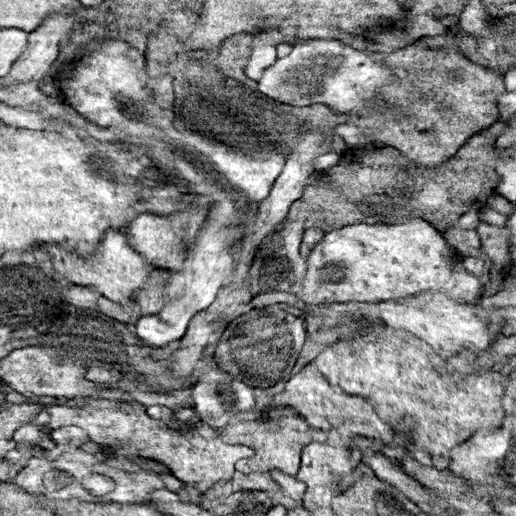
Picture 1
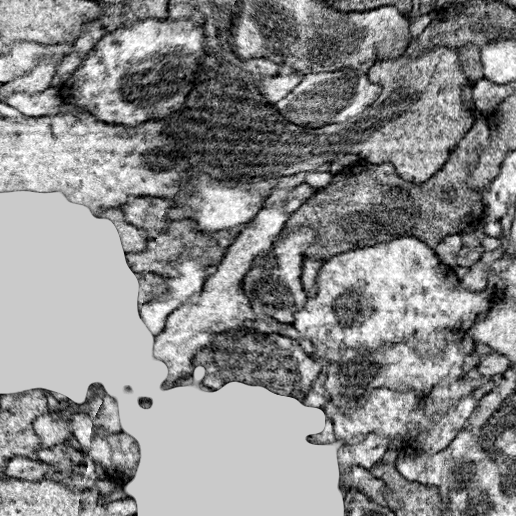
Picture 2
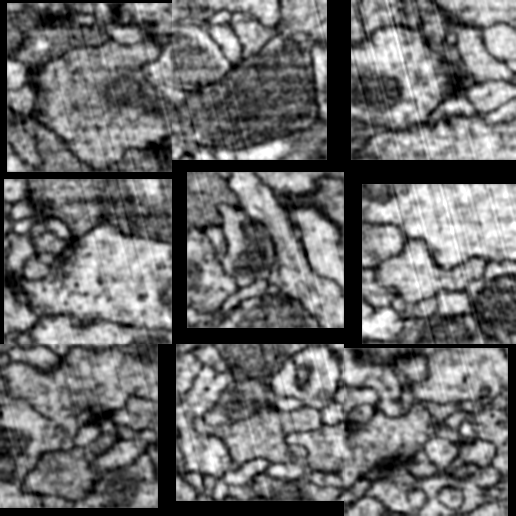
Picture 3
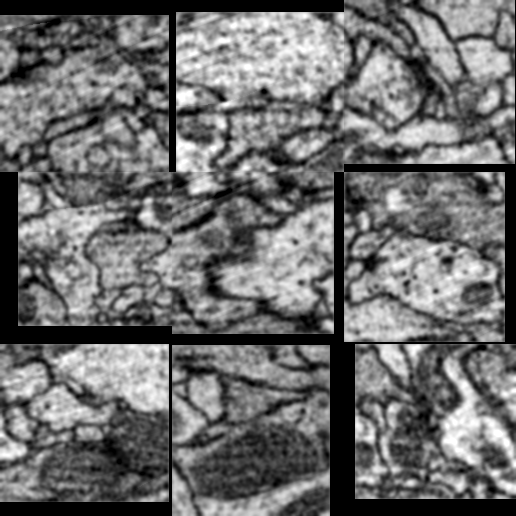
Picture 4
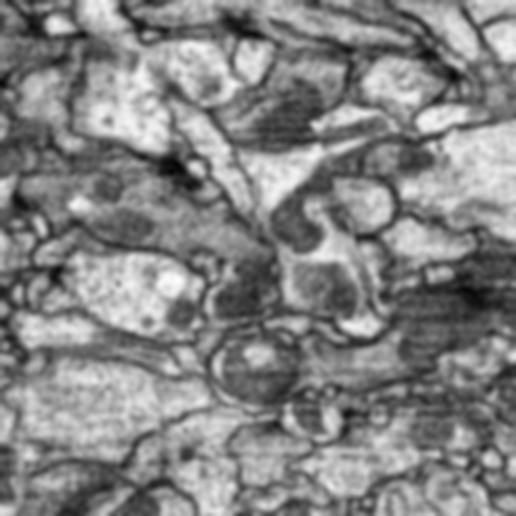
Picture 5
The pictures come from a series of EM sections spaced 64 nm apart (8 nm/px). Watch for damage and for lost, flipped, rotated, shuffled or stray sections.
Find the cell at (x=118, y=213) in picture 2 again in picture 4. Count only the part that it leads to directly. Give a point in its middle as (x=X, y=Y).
(x=58, y=407)

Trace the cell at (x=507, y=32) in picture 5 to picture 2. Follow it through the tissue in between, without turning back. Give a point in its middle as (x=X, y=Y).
(x=22, y=59)

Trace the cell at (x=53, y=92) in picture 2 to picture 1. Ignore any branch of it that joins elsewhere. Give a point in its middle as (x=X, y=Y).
(x=25, y=96)

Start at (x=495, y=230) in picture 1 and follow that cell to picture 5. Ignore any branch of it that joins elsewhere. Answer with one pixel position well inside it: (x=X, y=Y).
(x=27, y=239)

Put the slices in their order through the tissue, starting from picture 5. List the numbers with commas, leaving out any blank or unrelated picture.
5, 4, 1, 3, 2

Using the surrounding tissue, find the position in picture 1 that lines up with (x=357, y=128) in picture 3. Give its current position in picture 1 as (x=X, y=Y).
(x=162, y=141)

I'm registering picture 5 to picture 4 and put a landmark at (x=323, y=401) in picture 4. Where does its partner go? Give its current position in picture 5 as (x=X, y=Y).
(x=333, y=51)

